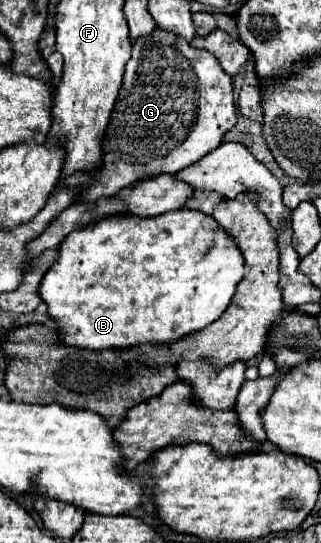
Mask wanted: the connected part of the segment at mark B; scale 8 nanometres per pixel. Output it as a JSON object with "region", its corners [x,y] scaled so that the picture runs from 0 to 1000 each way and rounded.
{"region":[[[586,383],[474,401],[368,394],[231,424],[187,446],[181,475],[125,516],[118,545],[150,564],[156,586],[181,597],[199,637],[380,645],[455,630],[530,634],[636,608],[710,567],[754,505],[754,468],[660,398]]]}

